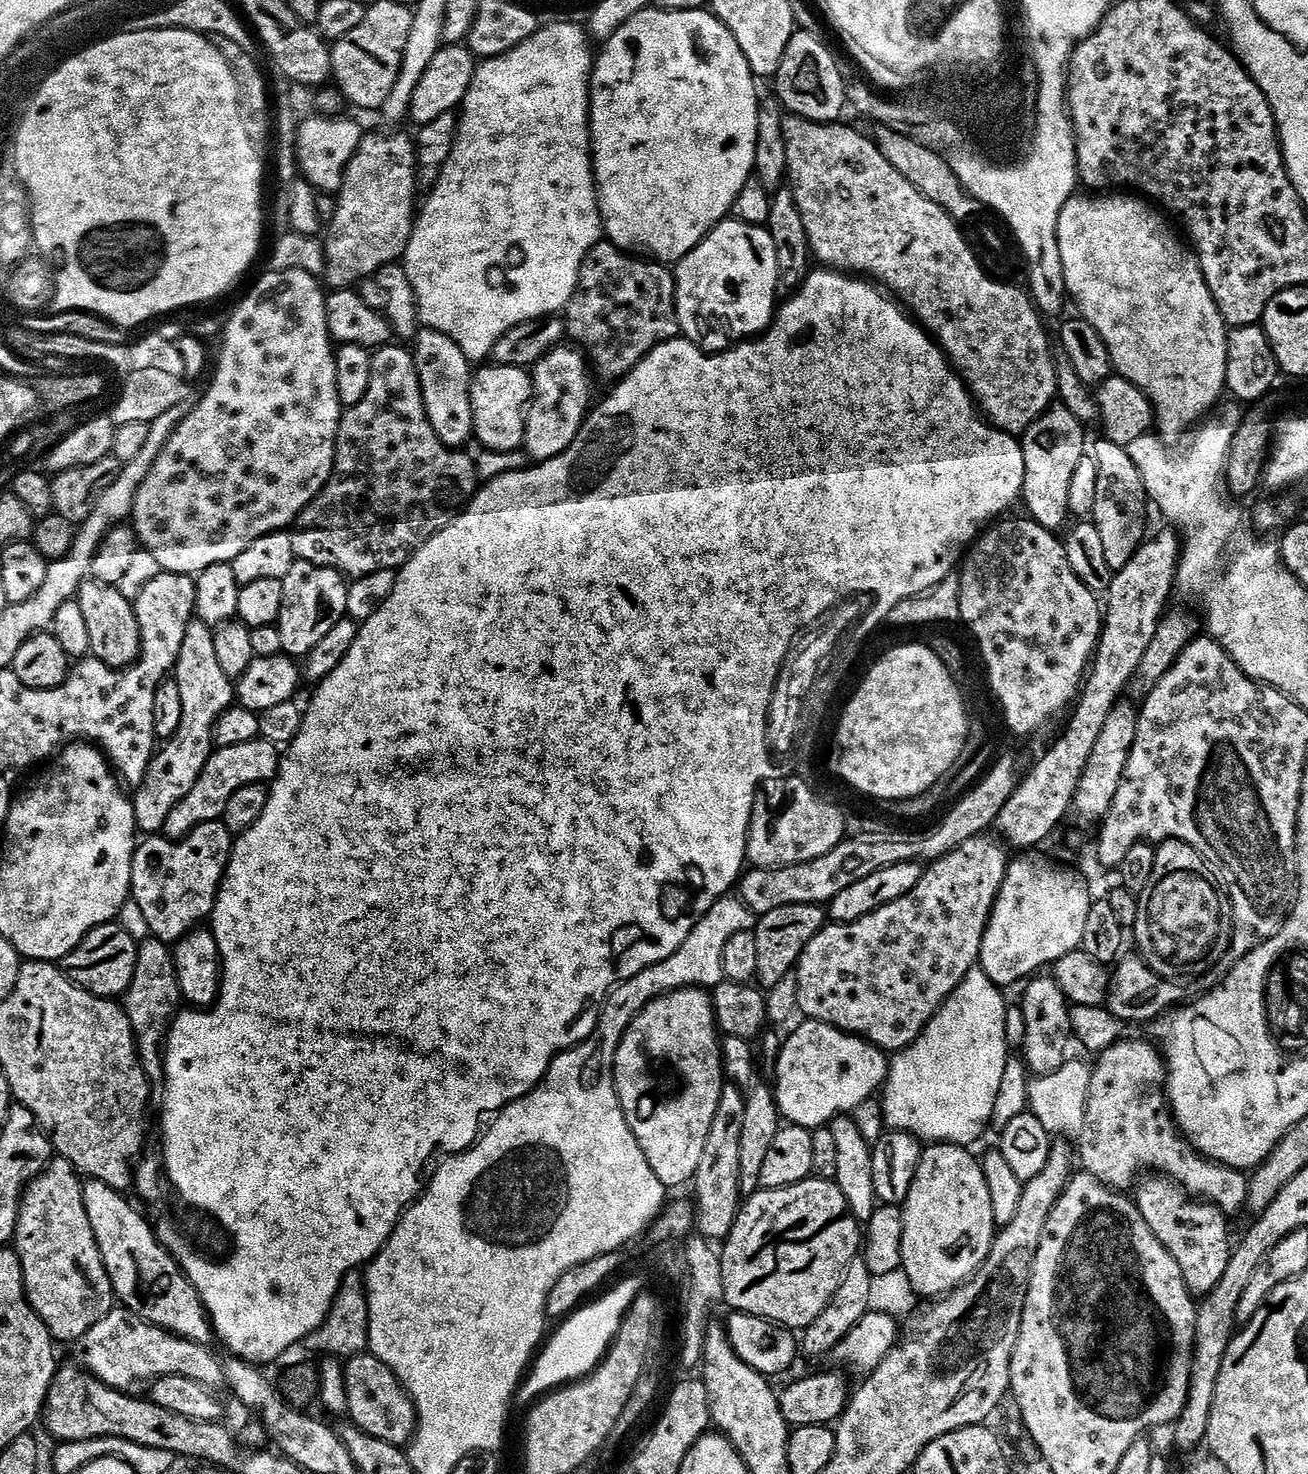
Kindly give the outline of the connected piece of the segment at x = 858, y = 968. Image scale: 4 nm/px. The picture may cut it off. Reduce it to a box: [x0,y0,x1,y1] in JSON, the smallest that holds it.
[794,836,1010,1050]

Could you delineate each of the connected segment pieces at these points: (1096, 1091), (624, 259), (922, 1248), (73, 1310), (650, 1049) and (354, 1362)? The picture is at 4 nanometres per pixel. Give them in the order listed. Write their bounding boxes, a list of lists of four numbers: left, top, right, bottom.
[[1078,1038,1249,1214],[562,242,681,382],[902,1142,998,1298],[14,1159,114,1341],[612,988,726,1189],[343,1354,416,1446]]

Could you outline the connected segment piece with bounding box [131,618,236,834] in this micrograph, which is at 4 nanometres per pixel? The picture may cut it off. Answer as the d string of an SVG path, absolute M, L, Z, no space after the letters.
M193 618L186 630L182 650L178 652L174 678L182 694L182 722L178 726L178 734L167 740L152 757L146 778L135 788L131 797L136 827L144 834L163 833L166 818L170 818L170 810L174 810L174 806L178 806L178 802L182 802L186 794L194 790L198 774L202 774L214 751L212 730L216 727L216 719L227 708L233 707L236 700L234 682L218 663L214 630L201 620Z

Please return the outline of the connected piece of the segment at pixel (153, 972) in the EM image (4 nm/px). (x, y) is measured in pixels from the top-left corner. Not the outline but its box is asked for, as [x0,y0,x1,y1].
[122,939,182,1050]

